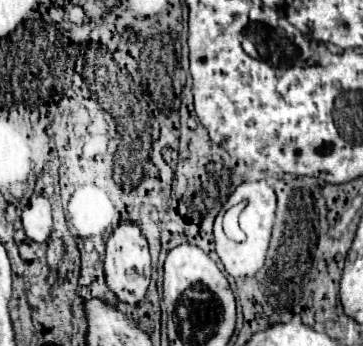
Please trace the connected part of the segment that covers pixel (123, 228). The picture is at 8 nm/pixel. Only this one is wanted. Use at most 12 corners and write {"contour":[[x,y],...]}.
{"contour":[[118,222],[106,242],[104,272],[112,292],[144,300],[150,250],[140,226]]}

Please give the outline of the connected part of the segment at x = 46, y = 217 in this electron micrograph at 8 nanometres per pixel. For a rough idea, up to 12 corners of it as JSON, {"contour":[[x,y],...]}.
{"contour":[[34,194],[22,208],[24,232],[44,242],[52,228],[50,202]]}

